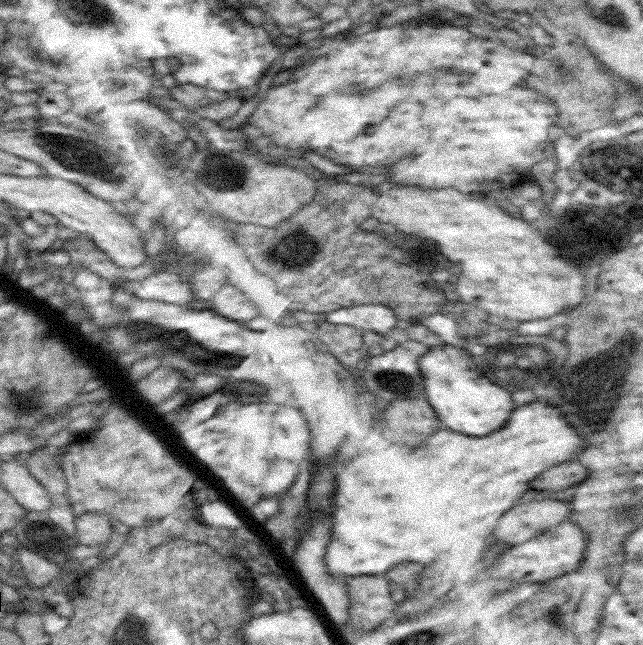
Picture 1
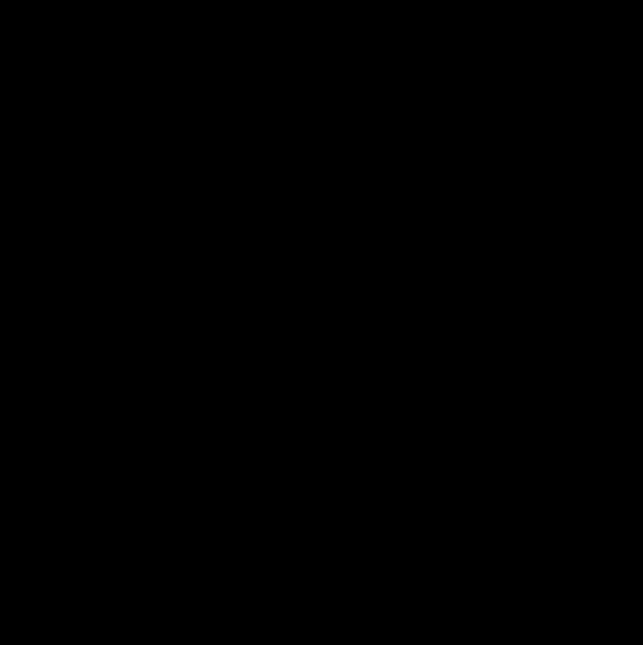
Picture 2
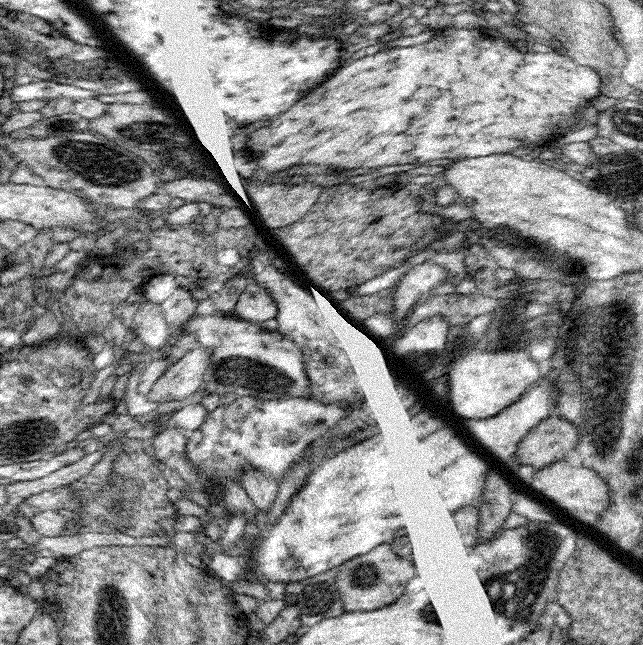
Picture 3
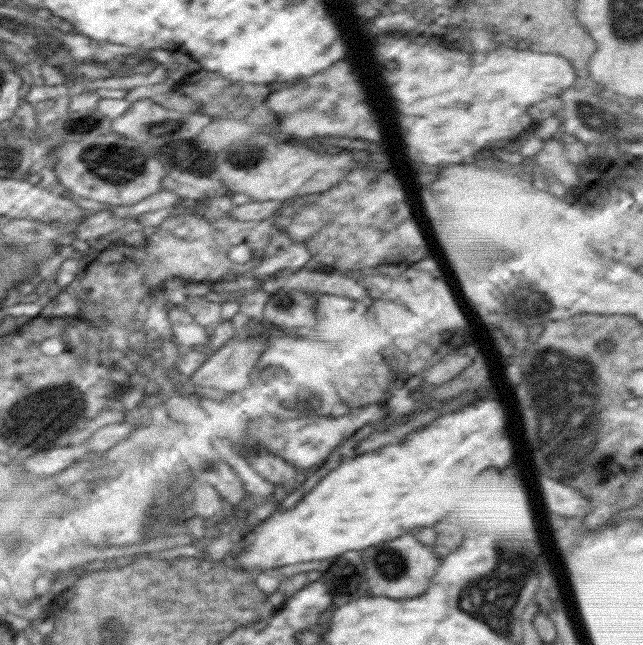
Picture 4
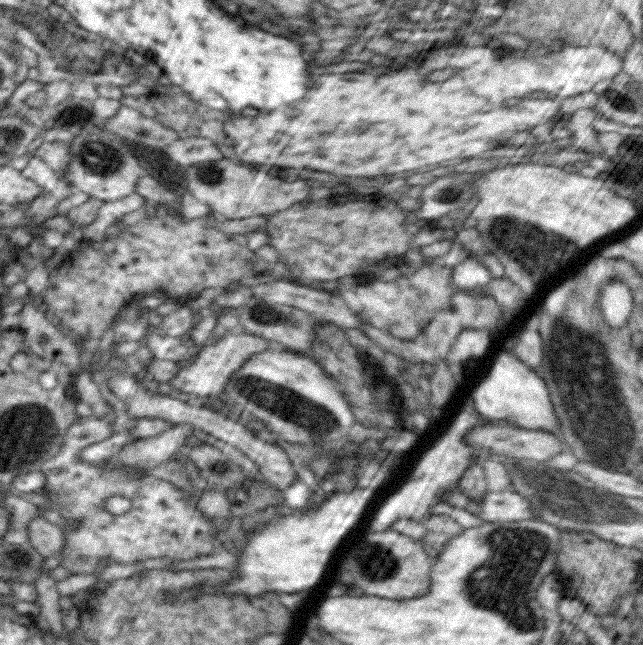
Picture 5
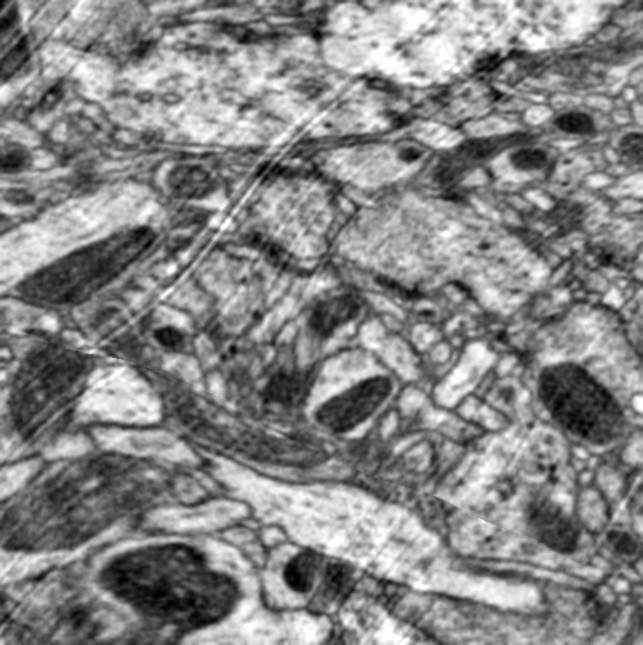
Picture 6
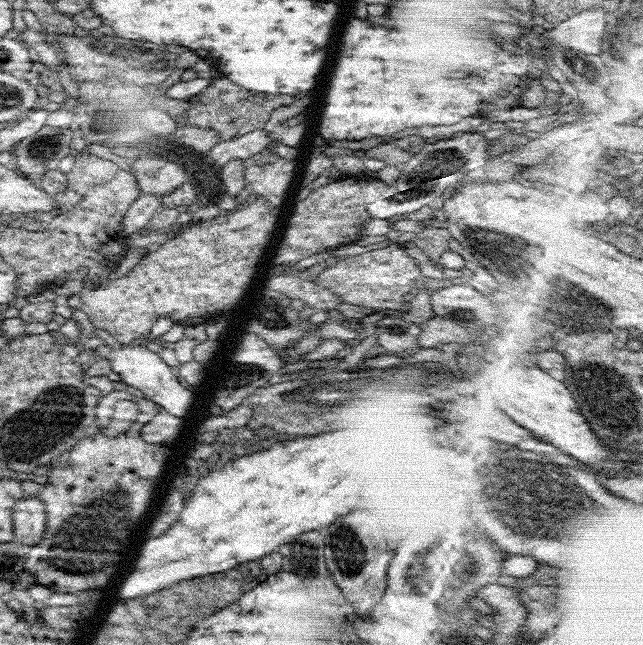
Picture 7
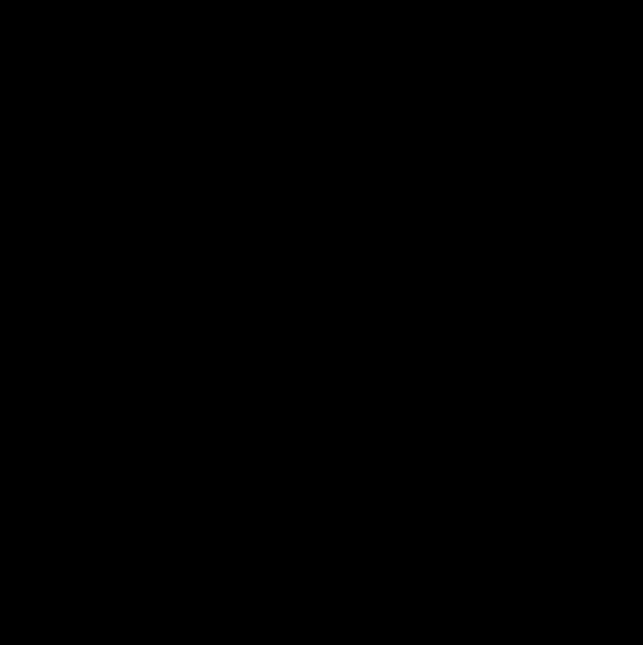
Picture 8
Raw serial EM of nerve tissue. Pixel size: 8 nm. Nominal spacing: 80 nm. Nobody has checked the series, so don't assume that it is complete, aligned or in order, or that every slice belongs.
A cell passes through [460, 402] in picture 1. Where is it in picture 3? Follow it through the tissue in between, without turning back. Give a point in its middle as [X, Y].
[486, 386]

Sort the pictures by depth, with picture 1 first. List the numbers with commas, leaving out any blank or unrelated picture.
1, 3, 4, 5, 6, 7

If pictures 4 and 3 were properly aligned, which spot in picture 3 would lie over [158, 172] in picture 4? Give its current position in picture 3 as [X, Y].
[153, 176]

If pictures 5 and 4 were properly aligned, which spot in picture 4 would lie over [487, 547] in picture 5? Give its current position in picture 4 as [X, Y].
[488, 554]

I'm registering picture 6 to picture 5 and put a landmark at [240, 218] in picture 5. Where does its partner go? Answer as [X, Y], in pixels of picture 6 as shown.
[371, 192]

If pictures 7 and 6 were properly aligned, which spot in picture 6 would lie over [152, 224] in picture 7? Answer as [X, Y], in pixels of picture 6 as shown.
[509, 202]

